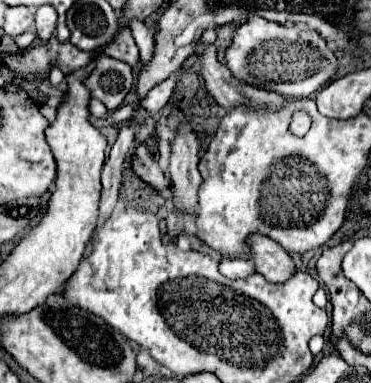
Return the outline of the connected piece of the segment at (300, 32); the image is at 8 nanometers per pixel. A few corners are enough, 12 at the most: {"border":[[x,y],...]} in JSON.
{"border":[[253,17],[227,67],[289,99],[315,95],[337,59],[317,31]]}

